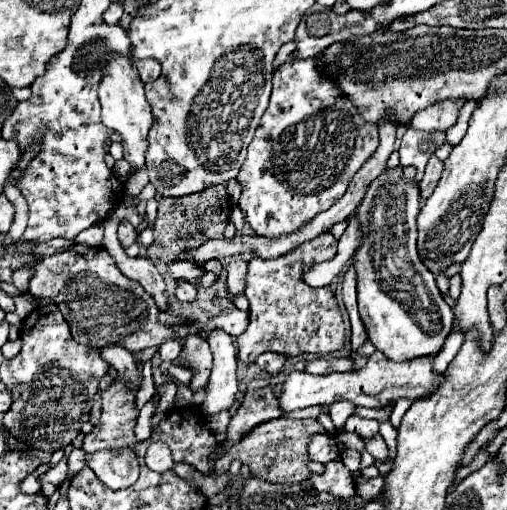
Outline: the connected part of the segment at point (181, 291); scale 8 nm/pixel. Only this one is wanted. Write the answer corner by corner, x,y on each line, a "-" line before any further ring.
181,282
177,286
177,292
175,294
177,294
177,298
181,302
193,302
197,298
197,286
191,284
191,282

